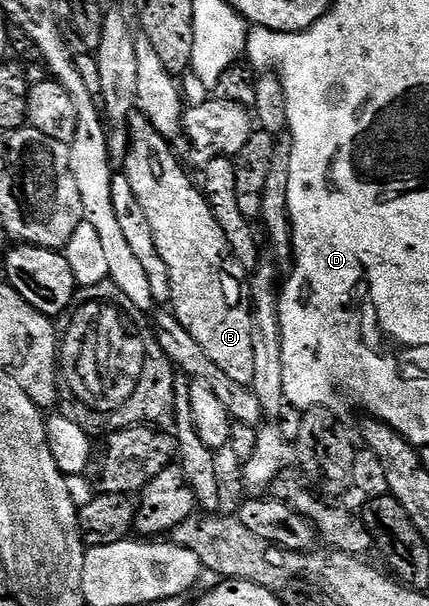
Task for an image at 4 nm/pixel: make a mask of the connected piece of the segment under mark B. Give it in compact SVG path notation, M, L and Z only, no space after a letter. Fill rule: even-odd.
M132 113L129 119L129 137L127 139L127 156L122 159L121 170L129 176L129 184L141 203L145 217L149 219L149 228L153 228L153 244L157 244L157 256L165 260L165 268L169 272L171 285L170 309L177 320L201 344L201 348L229 376L229 380L237 380L237 384L250 386L253 380L253 328L255 319L251 304L251 283L249 272L241 268L237 256L229 248L229 240L225 240L225 232L221 232L221 224L217 224L217 216L207 203L202 189L183 171L177 155L171 151L172 143L143 113Z

